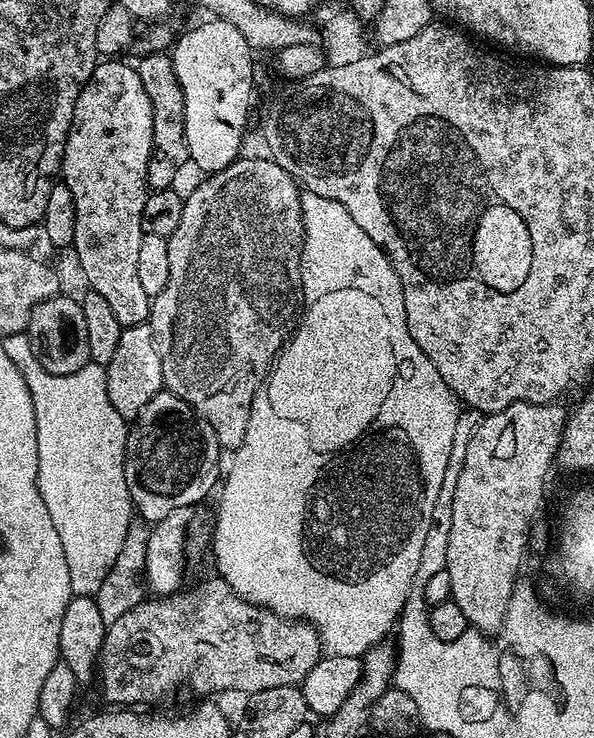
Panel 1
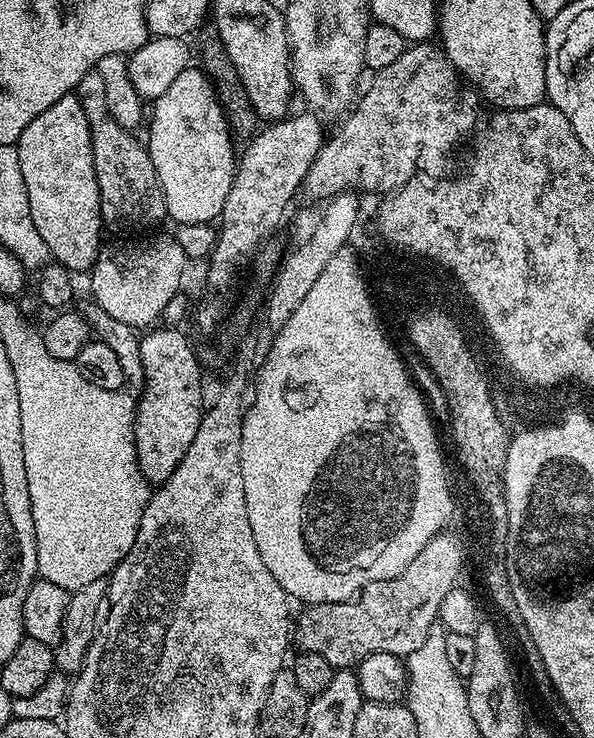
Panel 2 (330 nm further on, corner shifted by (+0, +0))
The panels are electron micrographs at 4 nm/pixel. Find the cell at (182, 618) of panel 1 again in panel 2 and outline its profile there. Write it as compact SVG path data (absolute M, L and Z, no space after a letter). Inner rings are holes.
M451 537L430 538L426 546L402 574L382 582L370 582L365 588L360 589L358 595L351 600L343 600L337 604L314 604L305 607L300 621L294 624L294 640L300 643L299 647L306 652L322 654L326 662L330 662L333 670L348 670L366 659L370 654L394 654L407 658L419 650L422 642L426 642L426 634L437 627L442 598L450 594L449 585L460 562L460 547Z

